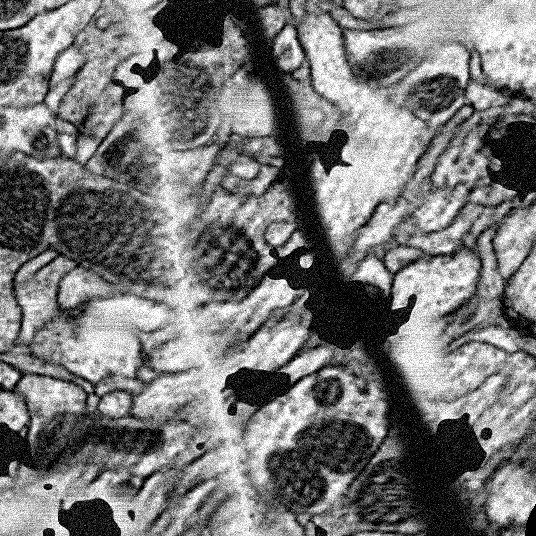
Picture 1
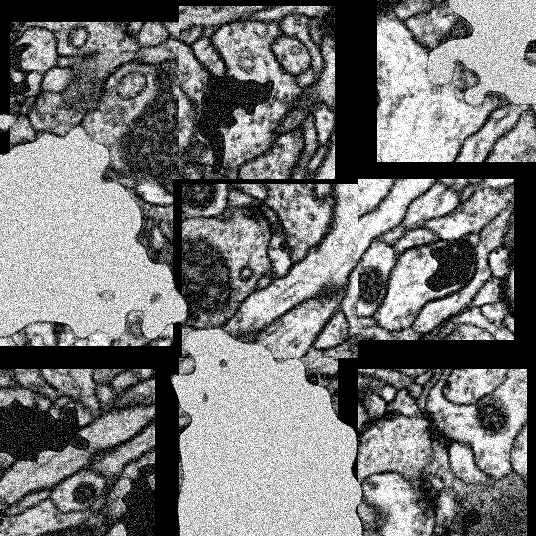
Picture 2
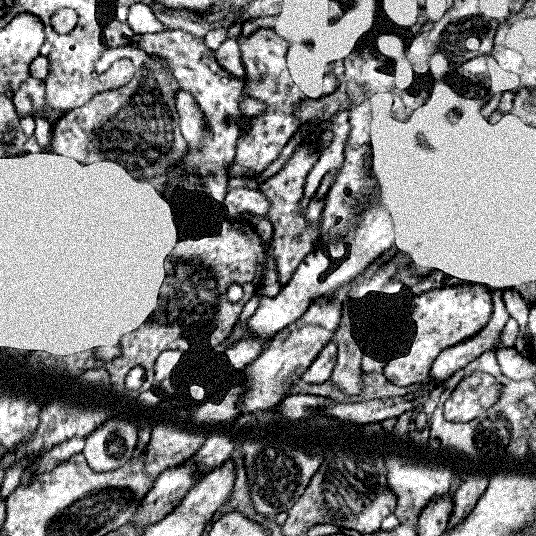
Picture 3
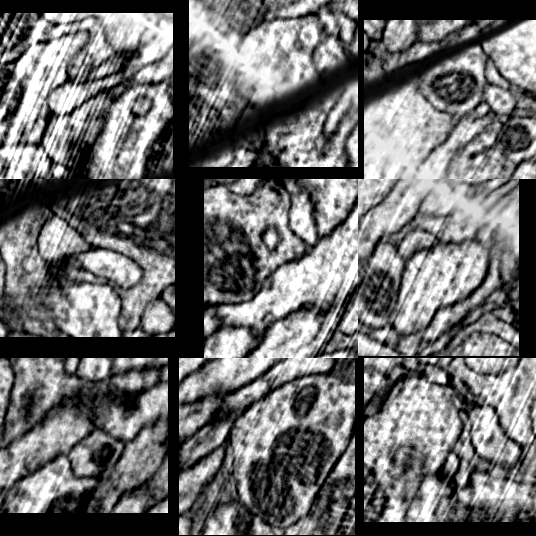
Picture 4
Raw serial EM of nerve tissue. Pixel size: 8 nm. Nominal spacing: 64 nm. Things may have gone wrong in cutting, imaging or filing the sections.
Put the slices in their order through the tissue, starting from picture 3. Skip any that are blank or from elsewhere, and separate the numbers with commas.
3, 2, 4, 1

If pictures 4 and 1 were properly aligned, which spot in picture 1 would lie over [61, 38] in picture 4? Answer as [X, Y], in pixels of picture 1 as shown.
[68, 4]

